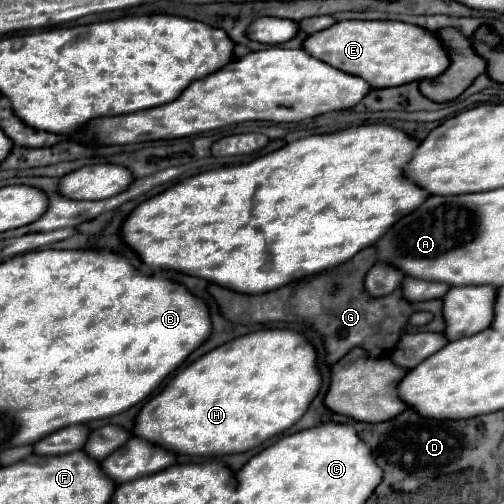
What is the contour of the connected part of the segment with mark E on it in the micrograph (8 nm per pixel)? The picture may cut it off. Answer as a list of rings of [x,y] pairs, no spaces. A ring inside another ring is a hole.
[[[335,22],[333,26],[311,34],[303,42],[303,50],[333,68],[363,78],[373,90],[433,78],[449,66],[445,48],[441,48],[439,40],[433,40],[433,32],[405,22]]]

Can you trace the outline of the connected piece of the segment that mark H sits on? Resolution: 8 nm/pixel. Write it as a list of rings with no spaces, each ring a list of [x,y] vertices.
[[[287,328],[255,330],[207,352],[205,356],[183,368],[161,394],[151,398],[141,408],[135,420],[133,434],[169,448],[175,454],[217,456],[245,452],[289,430],[305,414],[321,384],[323,378],[317,366],[317,350],[309,342],[309,338]]]

